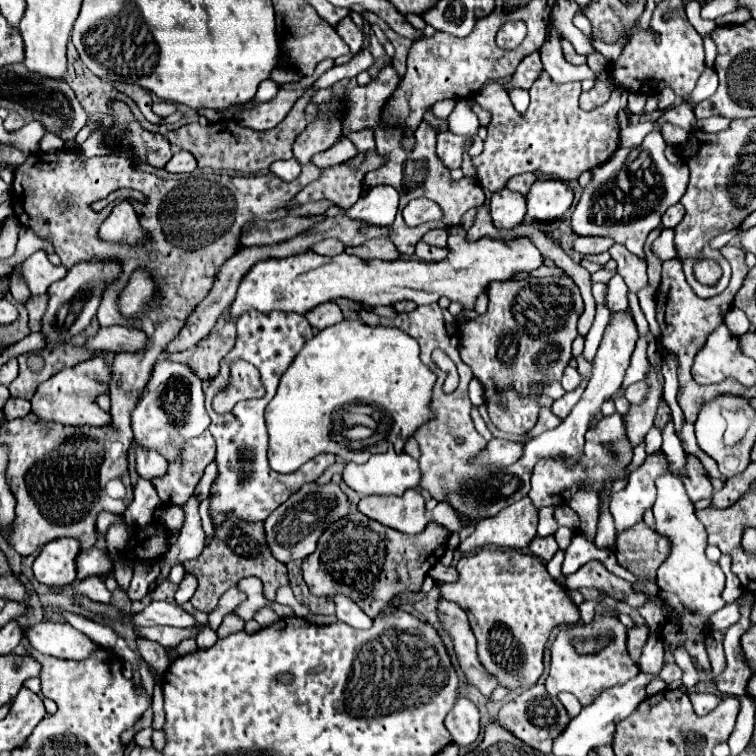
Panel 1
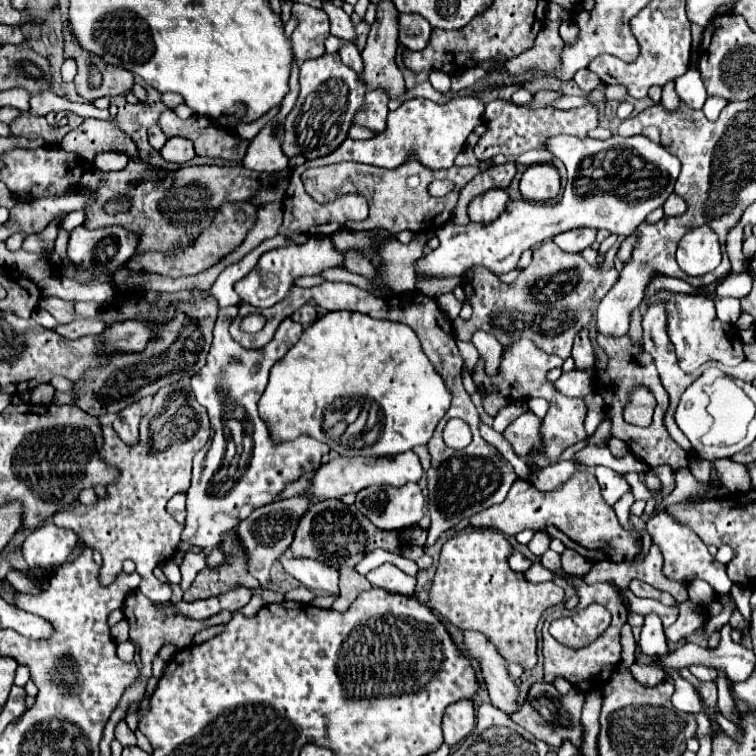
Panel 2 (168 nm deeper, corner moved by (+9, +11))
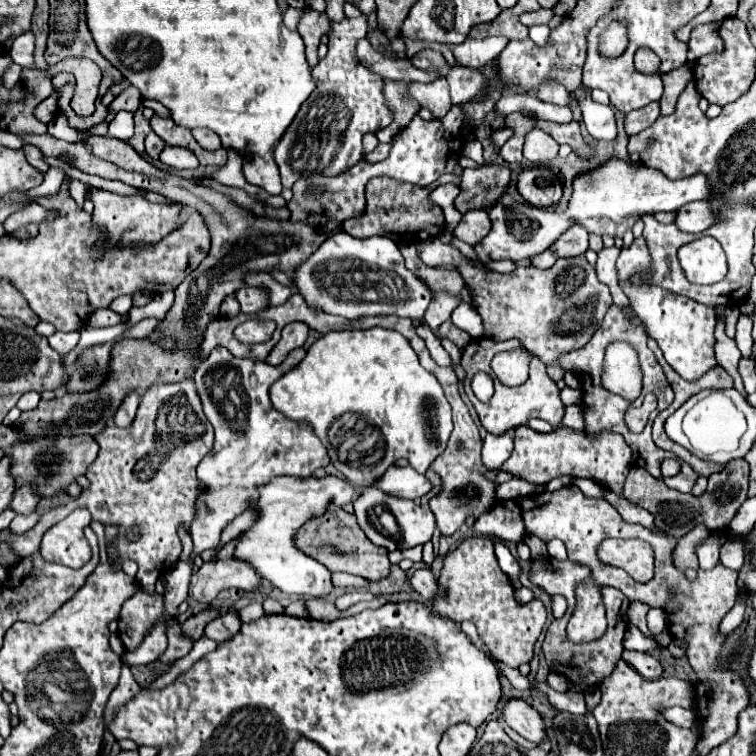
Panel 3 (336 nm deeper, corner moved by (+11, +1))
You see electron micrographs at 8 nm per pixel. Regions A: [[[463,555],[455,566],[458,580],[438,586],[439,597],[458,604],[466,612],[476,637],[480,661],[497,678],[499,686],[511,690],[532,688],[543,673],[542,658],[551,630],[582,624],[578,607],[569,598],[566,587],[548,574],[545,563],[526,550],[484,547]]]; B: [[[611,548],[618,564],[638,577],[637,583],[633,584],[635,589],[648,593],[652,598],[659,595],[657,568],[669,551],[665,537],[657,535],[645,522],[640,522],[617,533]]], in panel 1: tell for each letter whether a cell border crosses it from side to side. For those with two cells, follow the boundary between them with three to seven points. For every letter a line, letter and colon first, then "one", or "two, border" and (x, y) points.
A: one
B: one

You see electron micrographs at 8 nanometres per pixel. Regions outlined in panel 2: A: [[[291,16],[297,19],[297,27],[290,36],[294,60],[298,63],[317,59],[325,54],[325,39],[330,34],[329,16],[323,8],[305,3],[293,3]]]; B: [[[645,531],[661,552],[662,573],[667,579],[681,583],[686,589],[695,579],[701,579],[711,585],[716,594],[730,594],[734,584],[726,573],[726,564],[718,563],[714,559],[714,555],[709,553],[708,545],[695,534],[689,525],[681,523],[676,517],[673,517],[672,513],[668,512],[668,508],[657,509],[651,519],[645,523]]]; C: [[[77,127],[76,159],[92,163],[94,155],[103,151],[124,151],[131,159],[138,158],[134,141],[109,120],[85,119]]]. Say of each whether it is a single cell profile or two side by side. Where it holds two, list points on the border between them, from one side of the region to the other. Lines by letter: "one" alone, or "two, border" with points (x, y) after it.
A: one
B: one
C: one

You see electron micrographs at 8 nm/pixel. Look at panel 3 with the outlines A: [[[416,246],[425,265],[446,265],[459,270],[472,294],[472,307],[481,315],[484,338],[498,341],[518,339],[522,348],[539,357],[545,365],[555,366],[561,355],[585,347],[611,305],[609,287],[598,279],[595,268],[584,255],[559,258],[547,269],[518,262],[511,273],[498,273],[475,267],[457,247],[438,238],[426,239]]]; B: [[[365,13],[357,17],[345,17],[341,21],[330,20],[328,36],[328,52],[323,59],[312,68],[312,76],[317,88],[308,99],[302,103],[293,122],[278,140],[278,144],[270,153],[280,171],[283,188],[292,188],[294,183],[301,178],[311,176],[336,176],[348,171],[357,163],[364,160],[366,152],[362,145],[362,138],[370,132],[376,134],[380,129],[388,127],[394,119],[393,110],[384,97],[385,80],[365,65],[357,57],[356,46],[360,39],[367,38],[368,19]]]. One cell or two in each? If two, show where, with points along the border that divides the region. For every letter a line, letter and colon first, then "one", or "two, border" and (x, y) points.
A: one
B: one

